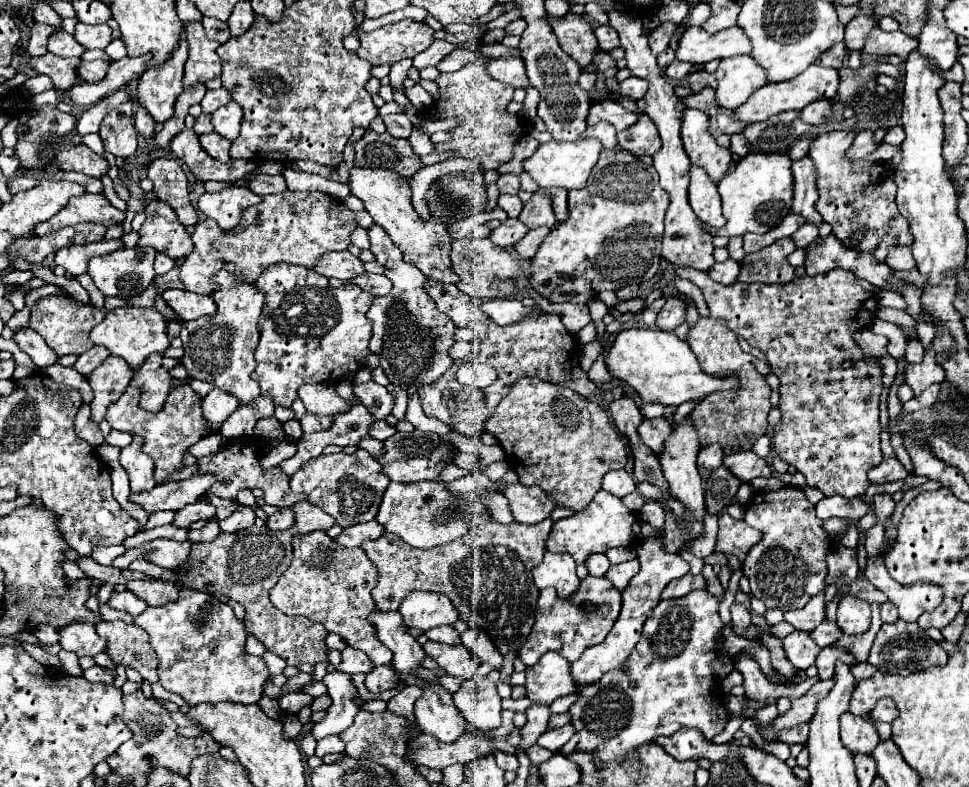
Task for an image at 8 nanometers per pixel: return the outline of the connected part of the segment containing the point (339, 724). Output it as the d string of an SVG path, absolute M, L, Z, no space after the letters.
M336 670L332 674L326 674L322 682L328 686L328 696L332 698L332 706L328 708L326 718L322 722L314 724L314 728L312 728L312 736L316 740L326 738L330 734L344 732L352 724L356 712L360 710L360 706L356 702L358 690L352 682L352 674Z

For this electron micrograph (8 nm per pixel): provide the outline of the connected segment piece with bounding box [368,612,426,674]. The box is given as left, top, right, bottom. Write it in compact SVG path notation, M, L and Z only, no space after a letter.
M374 612L368 618L376 630L378 638L392 650L392 666L400 674L412 674L422 670L422 662L426 658L422 646L404 630L404 622L400 612Z

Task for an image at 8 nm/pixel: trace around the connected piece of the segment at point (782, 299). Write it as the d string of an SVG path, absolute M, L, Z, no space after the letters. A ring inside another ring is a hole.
M676 266L676 276L678 278L688 278L692 280L704 294L706 298L706 304L710 308L710 316L712 318L724 318L728 322L728 328L730 330L736 330L736 334L740 334L742 338L748 340L750 346L754 348L760 348L766 356L768 356L768 364L772 368L772 372L780 378L780 412L782 412L782 424L778 424L774 428L774 450L788 462L792 464L798 472L804 474L808 486L816 486L820 488L826 496L832 496L832 494L840 494L840 496L846 496L846 498L856 498L856 496L864 496L866 488L870 486L870 480L866 478L868 470L878 466L882 462L882 450L880 450L880 424L878 424L878 416L880 416L880 394L882 394L882 388L884 388L884 382L882 382L882 366L880 366L880 360L874 358L874 356L866 356L864 350L856 344L854 340L854 334L862 330L862 324L858 322L856 316L852 314L872 314L868 310L878 310L878 298L864 290L858 282L858 278L854 274L848 274L846 270L832 270L828 274L818 274L818 276L796 276L792 282L788 284L744 284L744 282L734 282L732 286L720 286L720 282L714 282L706 272L702 270L696 270L692 266Z

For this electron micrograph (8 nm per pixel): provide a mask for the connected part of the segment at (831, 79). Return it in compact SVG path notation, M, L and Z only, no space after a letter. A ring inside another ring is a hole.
M814 62L802 74L798 74L796 78L792 78L788 82L774 82L774 84L762 86L734 114L736 114L736 118L752 124L758 120L766 120L772 114L780 114L784 110L802 110L806 104L810 104L814 100L822 100L822 98L832 100L836 96L836 90L838 90L838 70L832 70L832 68L826 68L826 66L820 66Z

